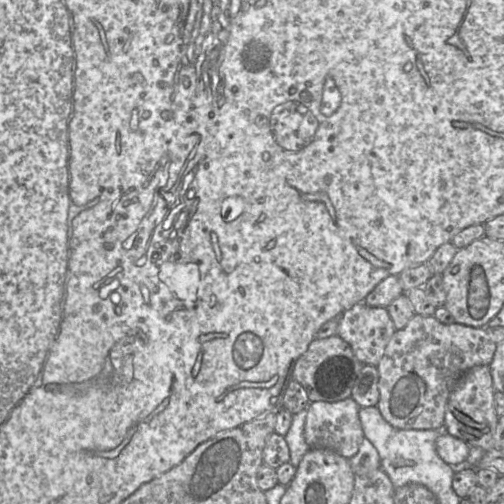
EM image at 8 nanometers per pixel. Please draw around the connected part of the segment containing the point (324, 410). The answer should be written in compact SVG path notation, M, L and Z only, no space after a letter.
M351 397L336 401L310 402L307 407L307 416L304 425L304 438L310 448L332 450L341 456L350 459L359 450L365 438L359 419L359 404Z

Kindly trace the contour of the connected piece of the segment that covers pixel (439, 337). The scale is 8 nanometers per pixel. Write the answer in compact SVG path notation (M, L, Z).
M415 314L404 328L395 331L376 366L379 373L377 407L381 415L398 429L441 430L453 388L471 368L489 366L496 348L488 328L443 324L434 316Z

